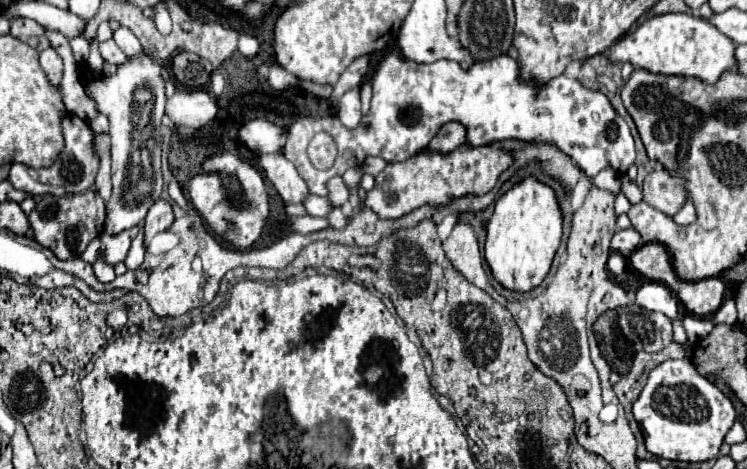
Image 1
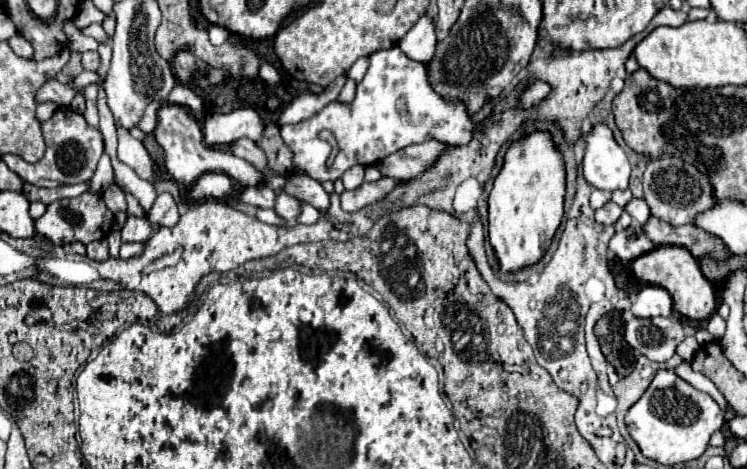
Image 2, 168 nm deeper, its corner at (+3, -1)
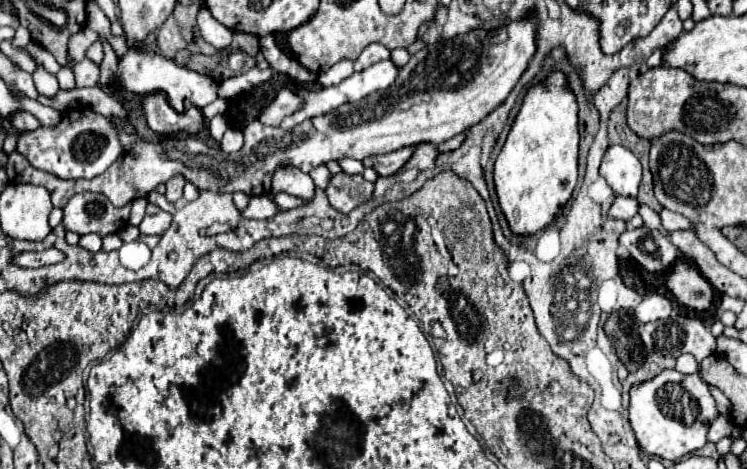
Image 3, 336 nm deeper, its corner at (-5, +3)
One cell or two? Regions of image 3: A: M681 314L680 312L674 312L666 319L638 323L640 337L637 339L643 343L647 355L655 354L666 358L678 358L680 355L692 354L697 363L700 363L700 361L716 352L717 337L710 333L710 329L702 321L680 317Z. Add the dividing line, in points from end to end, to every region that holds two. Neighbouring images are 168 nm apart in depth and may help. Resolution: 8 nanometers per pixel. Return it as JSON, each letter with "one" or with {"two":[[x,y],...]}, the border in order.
{"A":"one"}

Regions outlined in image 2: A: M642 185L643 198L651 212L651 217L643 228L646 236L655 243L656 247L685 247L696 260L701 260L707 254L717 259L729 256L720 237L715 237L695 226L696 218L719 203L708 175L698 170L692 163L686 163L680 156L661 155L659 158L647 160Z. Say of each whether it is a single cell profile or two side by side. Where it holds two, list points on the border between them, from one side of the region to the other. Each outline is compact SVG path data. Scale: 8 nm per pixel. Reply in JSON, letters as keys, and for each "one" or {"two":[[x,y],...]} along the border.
{"A":{"two":[[651,216],[653,215],[665,222],[669,222],[673,226],[683,224],[694,226]]}}

